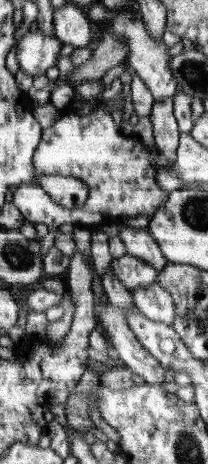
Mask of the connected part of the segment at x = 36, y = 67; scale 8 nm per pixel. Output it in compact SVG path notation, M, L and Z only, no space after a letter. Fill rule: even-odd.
M38 31L27 32L16 46L18 65L31 76L44 74L48 68L54 66L62 46L62 40L55 36L41 35Z

